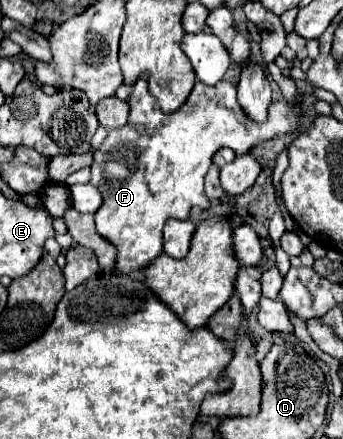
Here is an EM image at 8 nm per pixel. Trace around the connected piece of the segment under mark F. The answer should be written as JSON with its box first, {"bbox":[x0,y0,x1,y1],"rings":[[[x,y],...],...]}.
{"bbox":[92,79,302,275],"rings":[[[140,79],[134,85],[132,95],[128,97],[130,103],[130,117],[128,123],[120,129],[112,129],[100,149],[94,153],[92,163],[92,185],[100,189],[104,195],[104,207],[96,211],[96,229],[100,235],[106,235],[108,241],[118,247],[118,261],[116,271],[120,275],[130,275],[150,261],[154,261],[162,253],[162,225],[166,219],[188,219],[192,207],[208,209],[210,201],[204,195],[204,177],[212,163],[212,157],[218,149],[230,147],[236,153],[248,153],[256,145],[270,141],[278,135],[294,133],[302,125],[302,105],[300,99],[296,103],[288,103],[286,99],[274,99],[268,107],[268,119],[264,123],[252,121],[236,99],[236,81],[222,79],[216,87],[196,83],[190,97],[184,101],[180,109],[174,113],[164,113],[160,103],[150,95],[148,83]]]}

